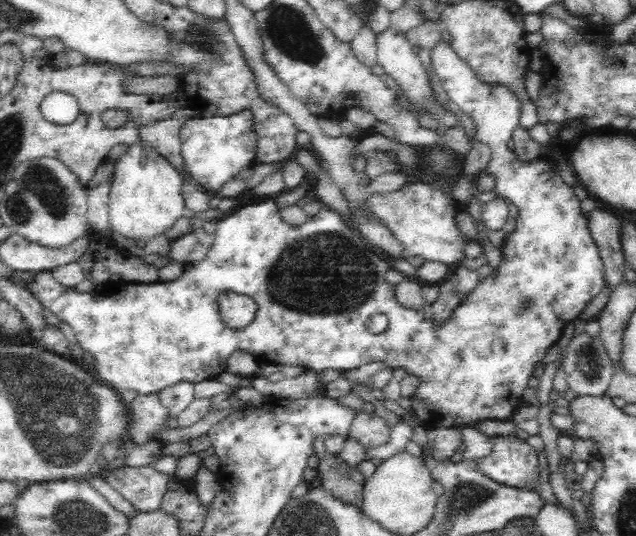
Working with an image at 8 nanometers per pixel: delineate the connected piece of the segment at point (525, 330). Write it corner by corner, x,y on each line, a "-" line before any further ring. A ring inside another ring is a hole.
440,42
431,51
431,63
434,67
434,72
438,76
442,88
446,91
448,98
460,107
462,112
466,112
476,125
475,139
479,140
484,144
488,144
492,150
491,160
489,164
480,172
478,172
472,179
467,175
460,174
458,178
454,178
446,190
448,194
456,201
462,204
464,207
467,206
473,198
478,198
478,194
482,193
479,191
477,181
479,177
491,175
494,177
495,187
492,192
496,193
498,198
505,199
508,204
512,203
518,207
520,216
518,216
516,224
516,230
512,234
508,234
503,247
501,248
501,263
498,270
495,270
490,276
481,277
478,281
478,286
472,290
471,294
468,294
468,298
453,310
450,320
447,320
444,324
434,325
432,323
432,316
422,315
422,312
416,311
416,309
403,308
396,300
395,286
389,284
385,279
386,271
390,269
388,262
378,258
378,252
373,250
368,242
362,237
362,234
354,228
351,224
347,223
338,212
331,210
326,205
322,206
322,209
314,216
309,218
307,222
299,226
288,225
279,212
279,207
273,202
272,199
266,200
265,202
258,202
258,204
248,204
236,208
233,213
222,216
216,221
216,232
214,234
214,242
212,246
209,246
209,251
202,261
194,261
186,264
181,276
170,282
164,282
158,280
151,283
128,283
128,282
112,282
109,281
105,285
97,284
90,292
78,292
75,287
64,287
62,284
54,278
54,275
50,270
42,272
34,272
31,281
20,281
21,288
25,288
27,292
30,292
34,298
36,298
42,305
47,308
50,312
57,316
60,322
69,324
73,332
76,334
76,338
79,342
80,347
83,350
93,354
96,364
94,364
94,370
96,370
96,377
108,386
111,386
117,391
123,390
136,390
140,394
152,394
160,392
167,386
172,386
176,382
188,382
195,383
201,380
214,379
220,376
222,372
227,370
228,357
234,351
246,351
253,354
261,363
280,363
281,365
290,366
304,366
306,369
311,368
316,373
323,371
325,368
336,368
336,370
352,370
368,364
372,360
379,360
383,362
385,366
391,369
403,368
407,374
416,376
420,380
416,394
414,394
414,408
415,412
426,432
432,428
444,427
444,428
459,428
461,426
476,426
476,423
482,422
483,420
504,420
508,421
517,412
516,408
522,403
520,396
522,392
528,388
528,379
534,372
534,366
538,362
542,361
544,354
548,352
550,346
557,344
562,334
562,329
565,325
571,321
574,321
578,317
582,310
586,308
586,304
589,304
591,300
601,294
605,282
604,282
604,268
602,259
600,258
598,247
594,240
591,238
590,230
588,229
587,218
582,215
580,206
581,201
576,198
573,188
567,186
561,178
560,166
556,164
558,158
548,157
541,154
540,158
535,160
524,162
518,159
514,151
509,150
506,143
510,141
511,135
515,128
519,126
519,118
521,115
519,98
507,87
505,84
486,84
482,82
476,73
466,64
457,54
454,49
447,42
-
222,292
232,292
246,296
256,304
256,316
254,320
240,329
233,329
226,327
224,321
221,319
218,311
218,296
-
382,313
386,314
388,318
388,325
384,332
379,334
370,333
366,327
366,320
373,314

